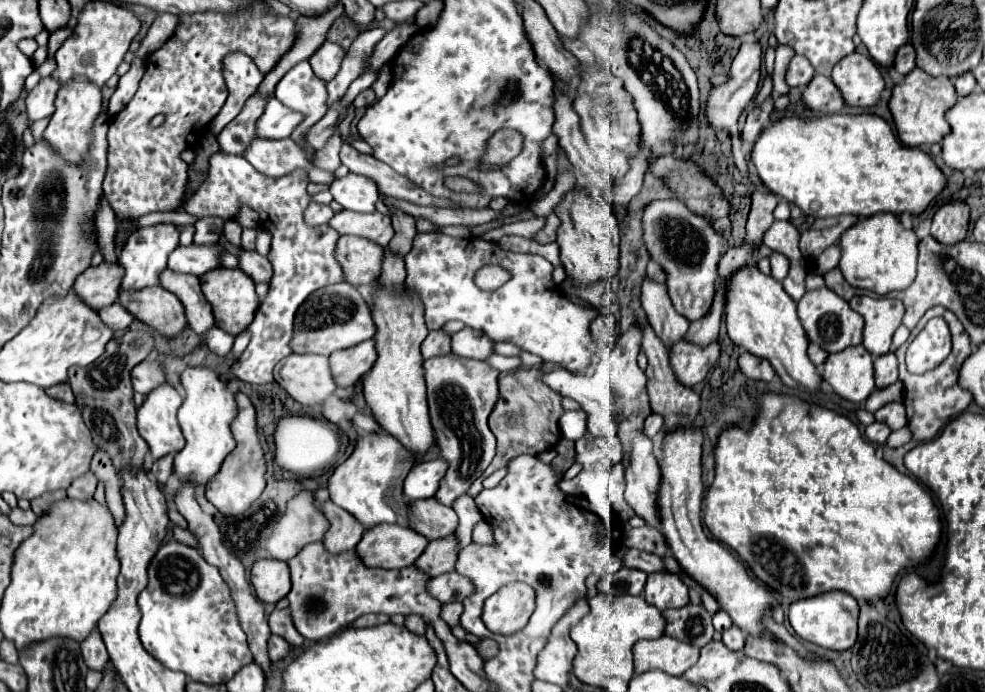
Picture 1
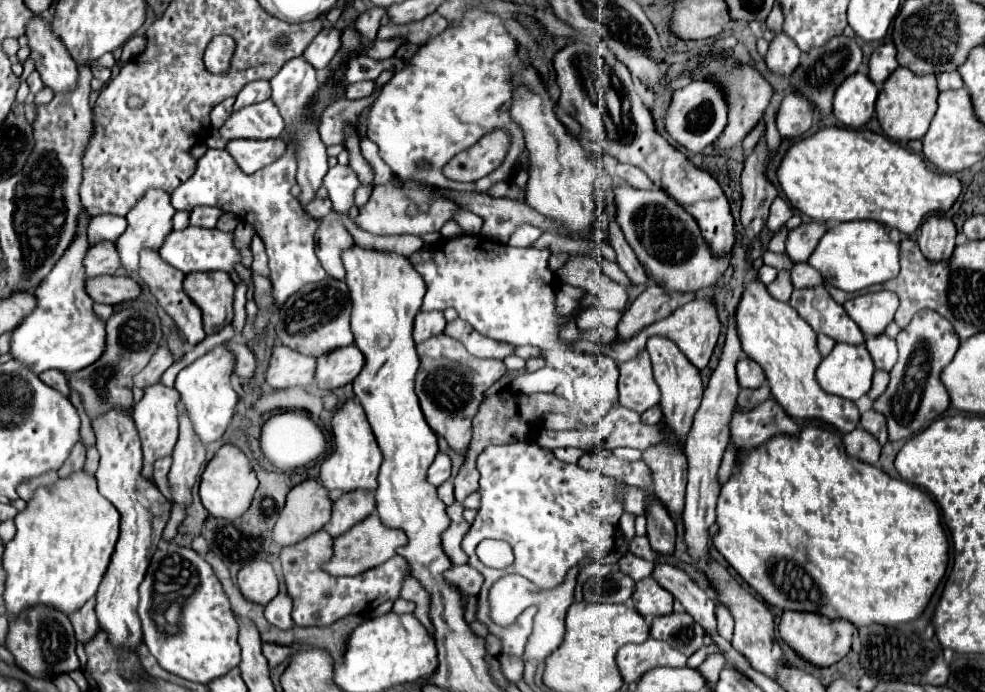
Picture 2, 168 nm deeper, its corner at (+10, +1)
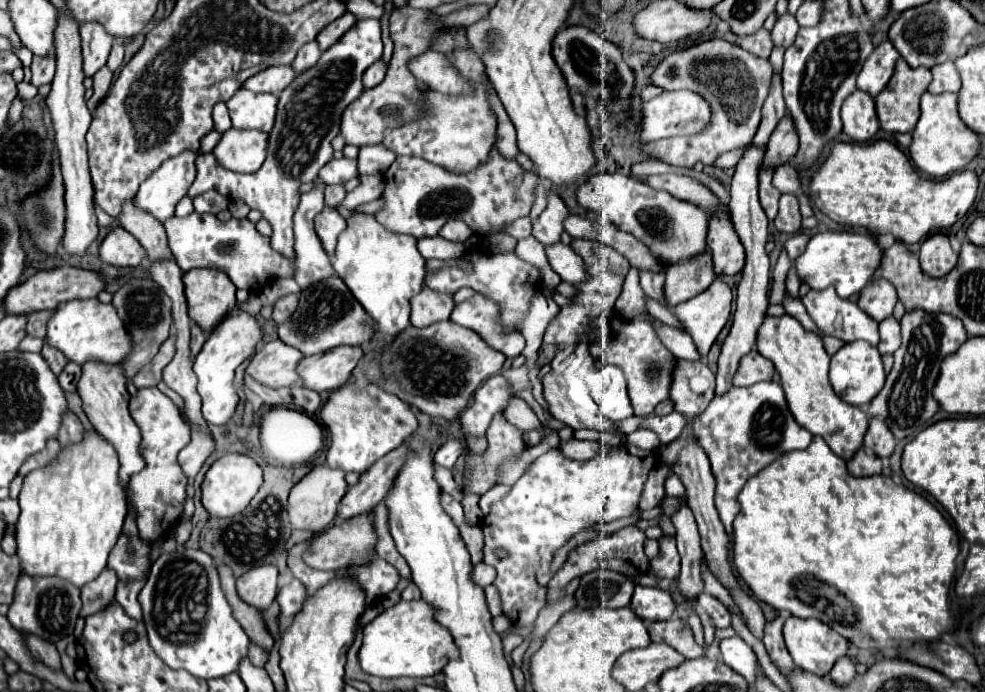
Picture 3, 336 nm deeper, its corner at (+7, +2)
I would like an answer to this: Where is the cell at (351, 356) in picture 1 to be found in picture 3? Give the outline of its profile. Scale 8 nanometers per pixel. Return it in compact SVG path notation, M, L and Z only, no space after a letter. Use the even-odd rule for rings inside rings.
M360 347L330 349L320 355L304 357L298 363L296 371L304 387L314 389L318 393L334 391L348 381L352 369L358 365L362 355L364 351Z

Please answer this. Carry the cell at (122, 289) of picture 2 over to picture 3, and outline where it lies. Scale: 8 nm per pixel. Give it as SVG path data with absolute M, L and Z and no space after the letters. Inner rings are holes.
M62 265L50 271L38 271L36 275L32 275L28 281L16 285L8 295L6 295L6 313L34 313L34 311L42 311L42 309L56 309L60 303L72 301L72 299L88 299L88 297L96 297L102 289L104 289L104 281L98 273L94 271L86 271L80 267L72 267L72 265Z

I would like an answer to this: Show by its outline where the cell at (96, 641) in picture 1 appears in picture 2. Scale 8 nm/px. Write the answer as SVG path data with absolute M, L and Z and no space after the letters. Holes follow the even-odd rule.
M95 600L93 602L87 602L77 614L73 614L73 618L69 618L71 624L73 624L73 630L75 630L75 638L81 644L91 642L97 636L97 632L99 632L97 618L93 614L93 606L95 606Z

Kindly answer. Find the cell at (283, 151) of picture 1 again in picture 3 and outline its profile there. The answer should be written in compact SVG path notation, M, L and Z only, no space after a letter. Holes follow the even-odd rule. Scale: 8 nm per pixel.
M232 127L222 133L218 145L212 149L212 155L230 171L254 173L264 163L266 145L268 133Z

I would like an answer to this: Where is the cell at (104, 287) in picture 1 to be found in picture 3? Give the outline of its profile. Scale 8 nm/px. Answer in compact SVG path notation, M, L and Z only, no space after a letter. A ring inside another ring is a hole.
M114 227L100 245L100 257L110 265L136 267L146 259L146 251L124 227Z

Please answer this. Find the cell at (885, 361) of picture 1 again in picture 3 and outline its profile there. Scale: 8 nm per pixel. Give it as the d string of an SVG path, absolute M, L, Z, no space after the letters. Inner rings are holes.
M892 315L886 317L882 323L880 323L880 345L878 345L878 351L884 355L884 353L894 353L902 343L902 337L900 337L900 321L894 319Z

